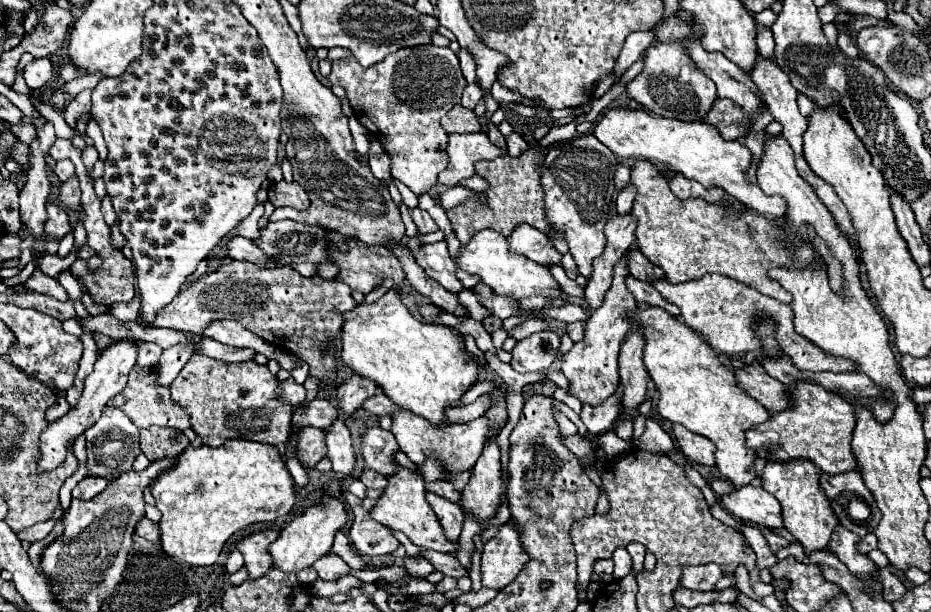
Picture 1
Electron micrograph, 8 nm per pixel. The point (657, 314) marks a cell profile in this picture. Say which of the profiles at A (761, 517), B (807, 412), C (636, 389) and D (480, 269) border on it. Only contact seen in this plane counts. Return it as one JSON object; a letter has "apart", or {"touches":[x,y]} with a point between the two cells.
{"A":{"touches":[744,486]},"B":{"touches":[751,429]},"C":{"touches":[642,358]},"D":"apart"}

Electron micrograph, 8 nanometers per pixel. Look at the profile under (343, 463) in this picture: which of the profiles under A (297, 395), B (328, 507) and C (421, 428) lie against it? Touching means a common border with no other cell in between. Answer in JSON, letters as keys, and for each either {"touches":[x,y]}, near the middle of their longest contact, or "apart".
{"A":"apart","B":"apart","C":"apart"}

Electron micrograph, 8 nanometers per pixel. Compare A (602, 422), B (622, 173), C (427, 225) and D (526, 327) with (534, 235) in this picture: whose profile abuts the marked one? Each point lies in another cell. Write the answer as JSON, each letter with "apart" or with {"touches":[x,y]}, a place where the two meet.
{"A":"apart","B":"apart","C":"apart","D":"apart"}

